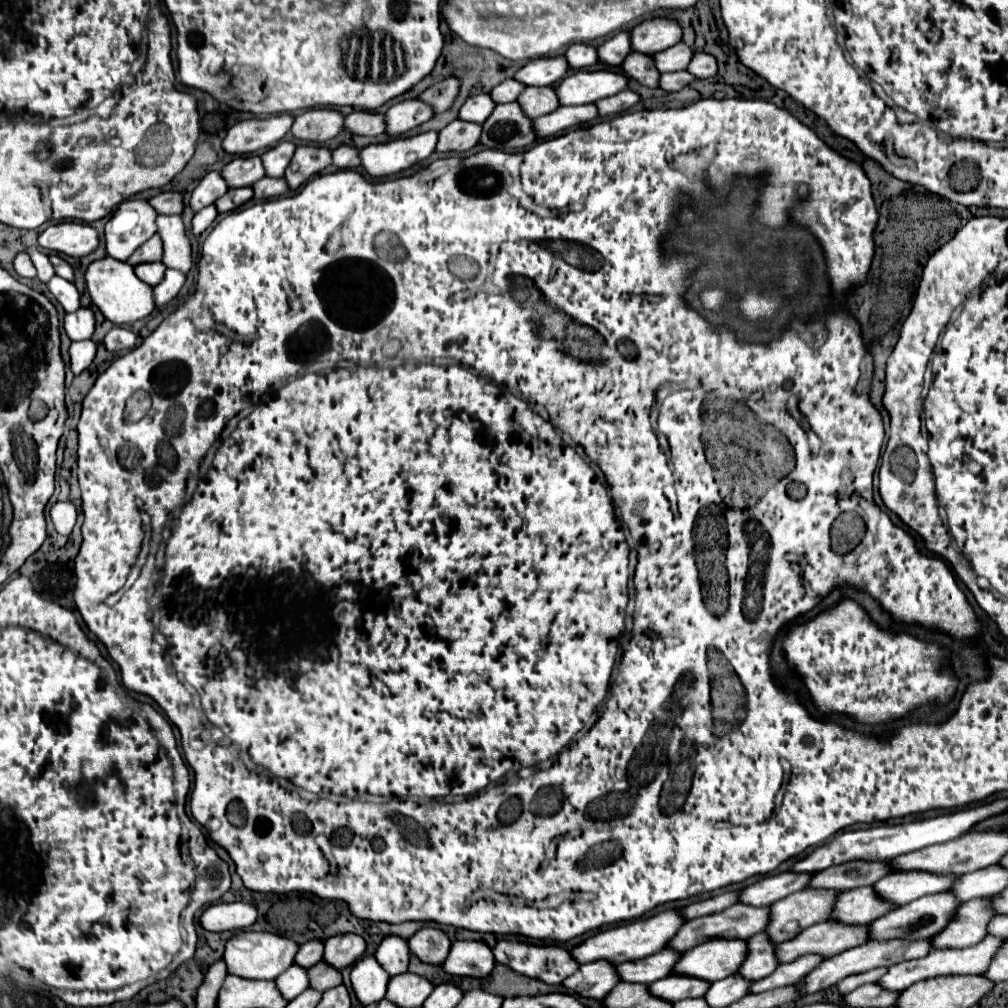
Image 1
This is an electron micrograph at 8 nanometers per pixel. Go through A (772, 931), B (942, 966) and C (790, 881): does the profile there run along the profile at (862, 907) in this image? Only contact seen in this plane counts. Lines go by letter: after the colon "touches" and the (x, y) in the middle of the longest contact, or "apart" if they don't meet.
A: touches (832, 906)
B: apart
C: apart

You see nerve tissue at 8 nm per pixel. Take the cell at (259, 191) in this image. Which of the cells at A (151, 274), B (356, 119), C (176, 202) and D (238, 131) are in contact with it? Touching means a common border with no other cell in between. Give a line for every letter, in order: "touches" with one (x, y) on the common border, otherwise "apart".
A: apart
B: apart
C: apart
D: apart

